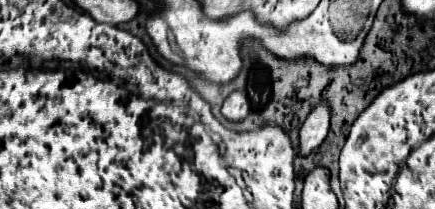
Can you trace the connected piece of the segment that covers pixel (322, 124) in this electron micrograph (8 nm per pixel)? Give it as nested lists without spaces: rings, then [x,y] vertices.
[[[321,100],[313,106],[309,112],[305,124],[301,126],[301,154],[309,154],[315,150],[323,138],[329,132],[329,120],[331,120],[331,106],[327,100]]]

